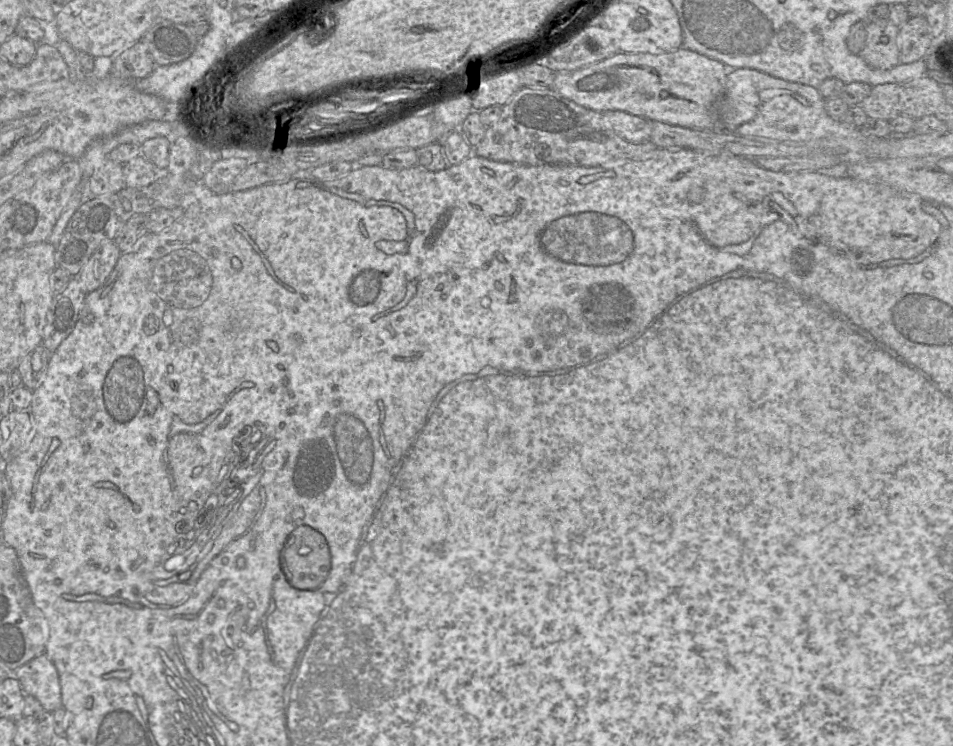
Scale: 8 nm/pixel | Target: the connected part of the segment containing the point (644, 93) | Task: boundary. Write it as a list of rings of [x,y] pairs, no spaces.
[[[686,47],[662,54],[619,52],[592,65],[554,75],[553,89],[576,104],[600,113],[624,111],[676,126],[717,130],[713,105],[722,95],[729,68]]]

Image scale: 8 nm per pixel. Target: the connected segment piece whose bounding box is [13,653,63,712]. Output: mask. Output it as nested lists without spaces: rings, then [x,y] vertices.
[[[42,654],[13,671],[24,694],[36,698],[45,711],[63,708],[59,674],[54,663]]]

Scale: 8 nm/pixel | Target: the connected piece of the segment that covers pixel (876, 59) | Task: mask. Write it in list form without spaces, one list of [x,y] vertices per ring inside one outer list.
[[[887,18],[868,22],[867,38],[859,55],[873,68],[890,69],[900,63],[899,27]]]

